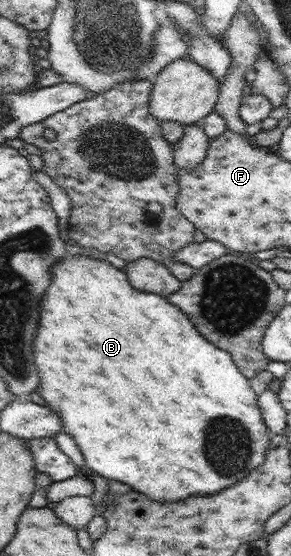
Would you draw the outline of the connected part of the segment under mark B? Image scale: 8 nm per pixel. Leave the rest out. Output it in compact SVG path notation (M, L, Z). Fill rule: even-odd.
M79 254L73 255L72 258L65 257L59 264L55 264L53 282L41 302L41 318L39 318L37 338L33 342L33 354L41 376L40 395L47 402L47 406L61 417L63 430L75 439L86 466L95 474L128 484L133 491L153 500L175 502L193 495L219 493L247 477L265 460L273 434L263 422L257 394L253 391L249 380L241 374L239 367L233 362L230 353L217 348L206 337L201 336L190 318L181 310L177 310L177 306L173 306L168 298L152 292L135 290L125 270L115 268L106 260L101 260L95 255L91 257Z

